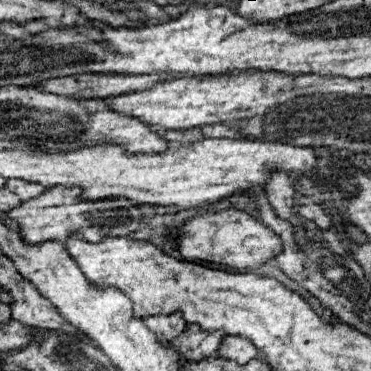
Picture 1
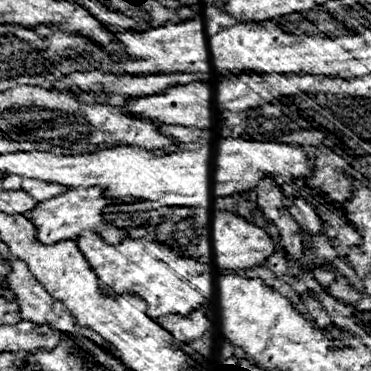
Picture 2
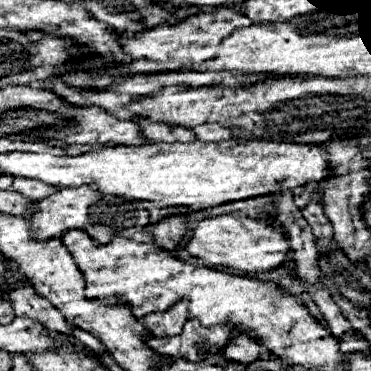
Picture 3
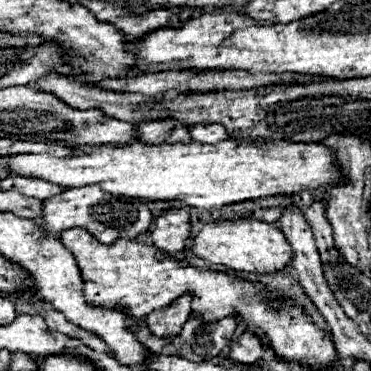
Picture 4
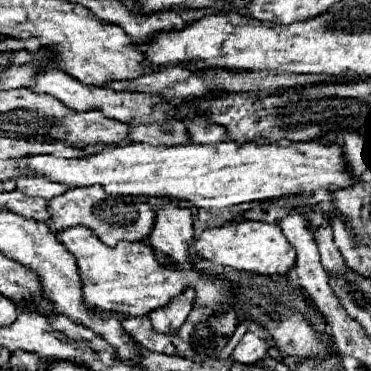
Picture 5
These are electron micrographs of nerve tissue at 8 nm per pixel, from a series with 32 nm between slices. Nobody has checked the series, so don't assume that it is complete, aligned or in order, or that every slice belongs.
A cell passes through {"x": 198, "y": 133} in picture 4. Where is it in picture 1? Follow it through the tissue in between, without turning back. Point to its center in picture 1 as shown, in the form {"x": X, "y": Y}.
{"x": 216, "y": 132}

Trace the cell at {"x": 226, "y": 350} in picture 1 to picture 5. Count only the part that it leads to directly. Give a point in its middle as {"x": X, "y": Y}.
{"x": 252, "y": 348}

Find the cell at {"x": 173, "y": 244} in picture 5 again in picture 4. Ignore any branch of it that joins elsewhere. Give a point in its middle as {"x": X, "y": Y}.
{"x": 172, "y": 229}

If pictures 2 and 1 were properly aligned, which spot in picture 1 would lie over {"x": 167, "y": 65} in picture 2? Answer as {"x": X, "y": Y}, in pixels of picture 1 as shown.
{"x": 159, "y": 65}

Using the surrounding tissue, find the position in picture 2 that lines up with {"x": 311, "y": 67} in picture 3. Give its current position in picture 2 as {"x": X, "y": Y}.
{"x": 302, "y": 67}

